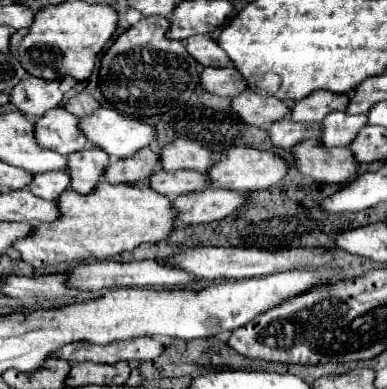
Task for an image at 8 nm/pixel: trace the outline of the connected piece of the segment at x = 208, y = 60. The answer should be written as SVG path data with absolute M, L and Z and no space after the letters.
M197 34L187 40L187 52L201 64L201 66L213 66L213 68L225 68L229 66L229 58L217 44L217 40L209 34Z

